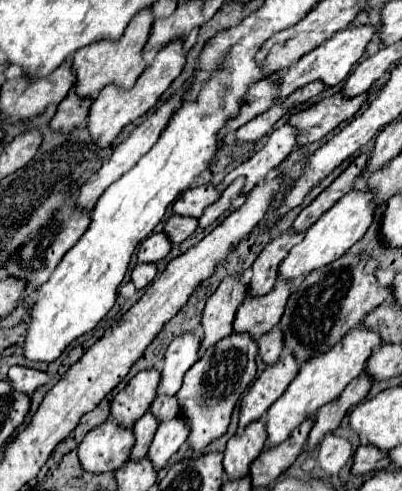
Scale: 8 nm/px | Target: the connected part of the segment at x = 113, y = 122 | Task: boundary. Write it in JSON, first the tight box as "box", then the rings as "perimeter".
{"box":[89,38,187,148],"perimeter":[[[177,38],[177,40],[173,40],[173,44],[169,42],[165,48],[161,48],[157,52],[155,60],[143,70],[143,74],[137,78],[133,88],[123,90],[117,84],[105,86],[99,92],[99,96],[93,100],[93,106],[91,106],[91,112],[89,112],[89,132],[91,132],[91,138],[101,148],[107,148],[115,140],[115,136],[125,128],[125,124],[141,118],[149,108],[153,108],[157,104],[159,96],[181,74],[181,70],[185,66],[185,56],[187,56],[187,52],[183,48],[183,38]]]}

